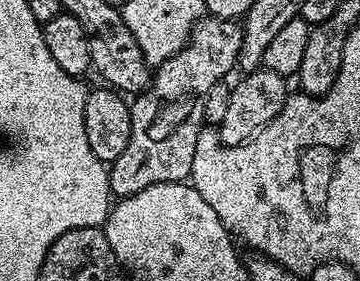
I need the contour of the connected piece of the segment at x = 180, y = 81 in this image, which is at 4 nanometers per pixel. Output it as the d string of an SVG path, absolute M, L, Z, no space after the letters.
M203 16L192 28L186 47L153 71L150 85L130 102L132 136L128 136L128 148L108 166L110 193L115 199L144 192L152 184L189 179L196 140L204 128L204 96L212 84L223 81L225 74L237 67L241 43L242 28L237 21Z

